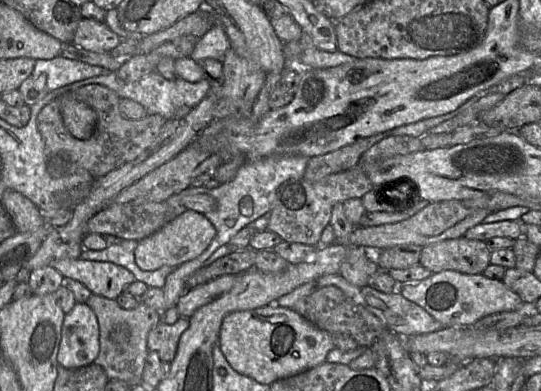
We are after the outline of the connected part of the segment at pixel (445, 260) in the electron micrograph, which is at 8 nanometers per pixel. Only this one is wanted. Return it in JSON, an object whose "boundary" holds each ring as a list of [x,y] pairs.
{"boundary":[[[463,236],[422,247],[419,264],[432,273],[454,270],[465,274],[483,274],[490,264],[490,254],[484,241]]]}

